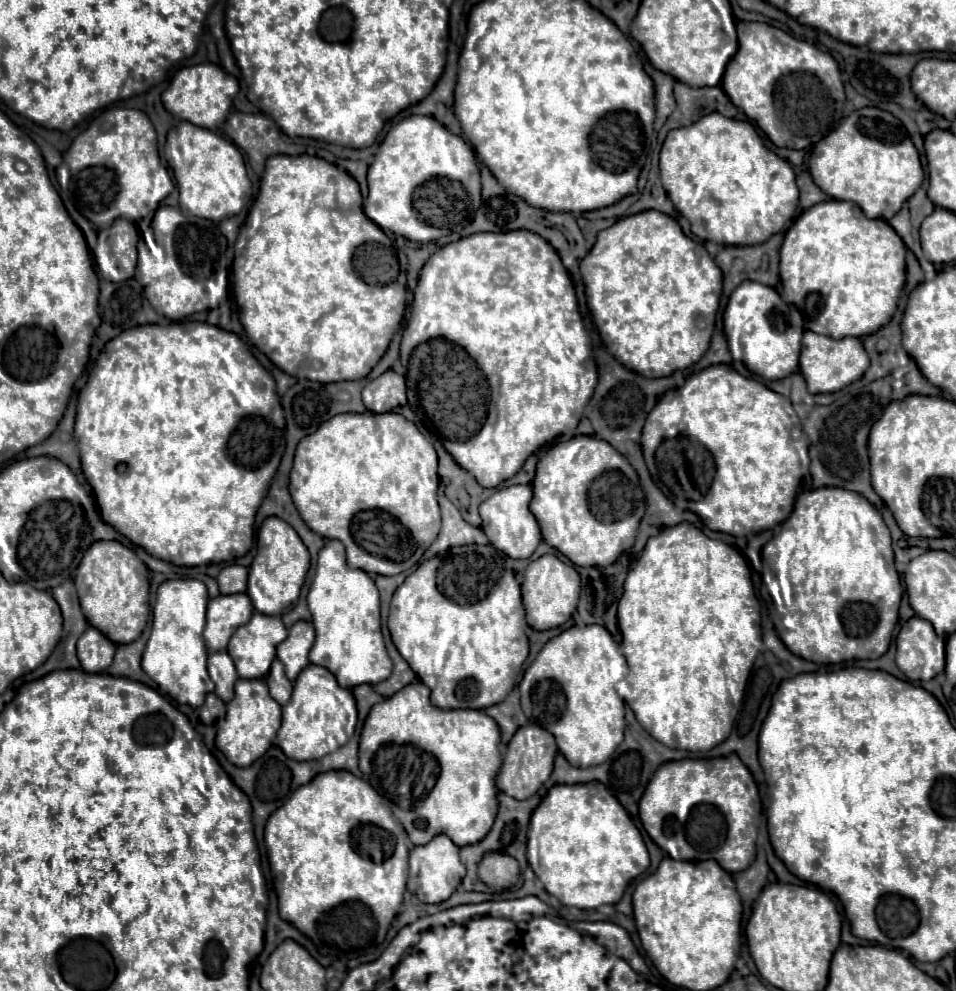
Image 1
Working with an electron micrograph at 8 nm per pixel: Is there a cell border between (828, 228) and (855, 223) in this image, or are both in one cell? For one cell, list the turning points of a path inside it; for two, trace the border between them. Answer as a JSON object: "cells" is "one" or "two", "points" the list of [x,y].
{"cells":"one","points":[[842,230]]}

